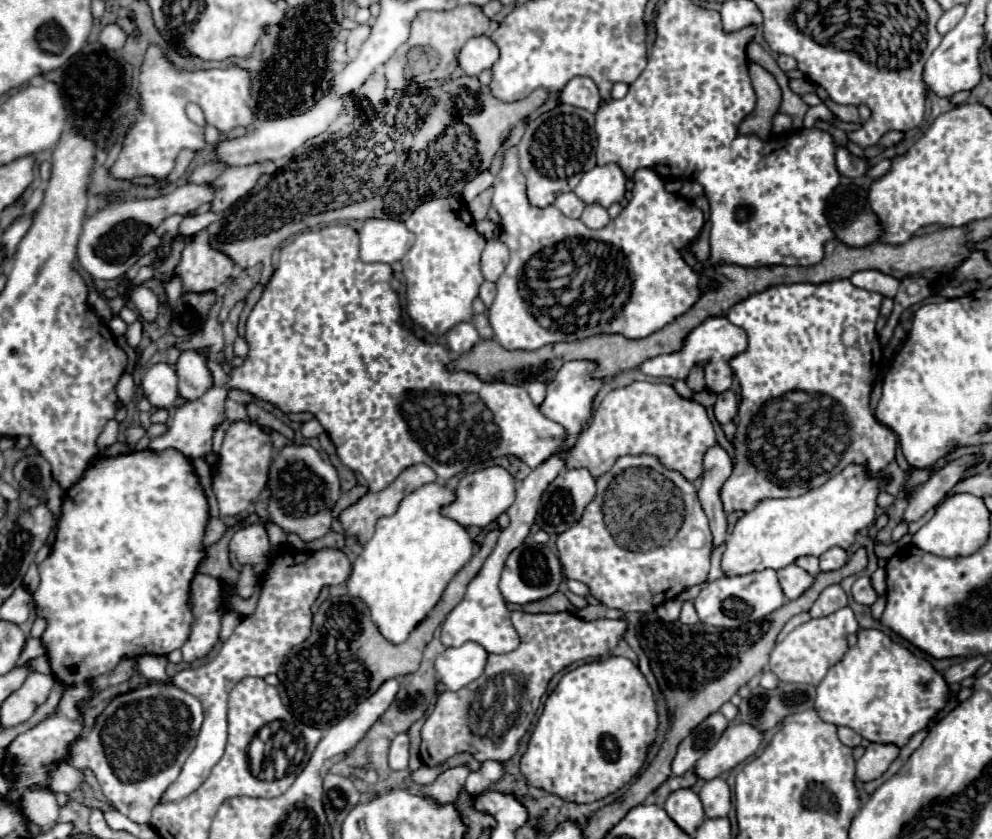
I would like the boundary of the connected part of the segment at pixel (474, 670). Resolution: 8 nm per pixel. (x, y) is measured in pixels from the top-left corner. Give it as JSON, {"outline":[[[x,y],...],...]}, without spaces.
{"outline":[[[468,641],[460,647],[448,647],[444,653],[438,655],[434,665],[446,689],[458,691],[480,677],[486,665],[486,657],[488,653],[482,645]]]}

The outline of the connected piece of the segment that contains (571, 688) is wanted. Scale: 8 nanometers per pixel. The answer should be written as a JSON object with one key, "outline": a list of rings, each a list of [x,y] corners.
{"outline":[[[608,657],[602,663],[586,663],[568,671],[554,693],[546,699],[544,711],[530,735],[528,751],[522,755],[520,771],[530,785],[562,797],[564,801],[592,803],[616,793],[644,765],[648,747],[658,737],[658,711],[654,693],[640,669],[624,657]]]}

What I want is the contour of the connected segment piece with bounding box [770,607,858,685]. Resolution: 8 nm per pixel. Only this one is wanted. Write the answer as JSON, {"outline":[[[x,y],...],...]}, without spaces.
{"outline":[[[844,607],[828,617],[810,619],[808,623],[796,627],[782,643],[778,643],[770,655],[770,669],[786,683],[810,683],[818,685],[826,671],[842,659],[848,649],[846,635],[858,631],[858,621],[850,607]]]}

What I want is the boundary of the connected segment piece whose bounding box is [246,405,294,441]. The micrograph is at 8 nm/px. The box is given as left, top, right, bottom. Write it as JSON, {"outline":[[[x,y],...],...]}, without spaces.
{"outline":[[[248,405],[246,409],[248,409],[248,417],[250,417],[252,423],[256,423],[256,425],[260,425],[260,427],[266,427],[266,429],[270,429],[270,431],[278,431],[278,433],[282,433],[288,441],[294,441],[294,431],[292,431],[292,427],[288,427],[286,423],[282,423],[280,419],[276,419],[274,415],[262,411],[262,409],[256,407],[256,405]]]}

